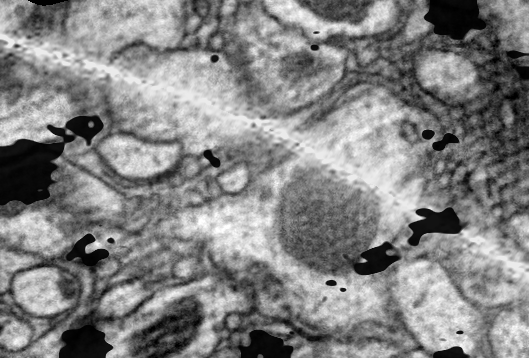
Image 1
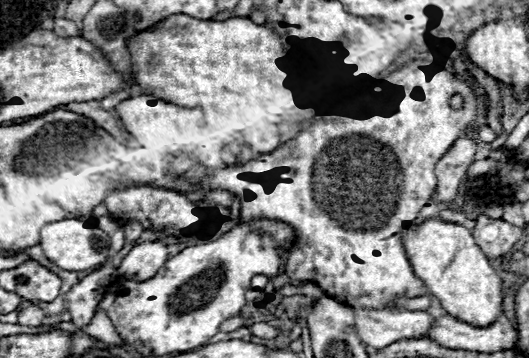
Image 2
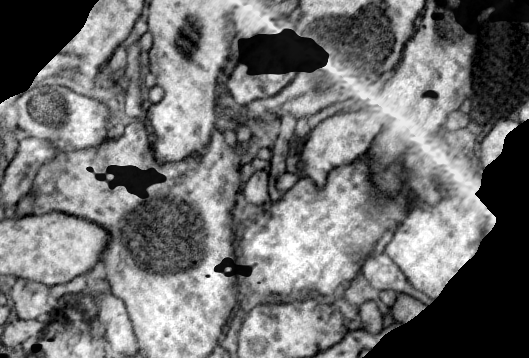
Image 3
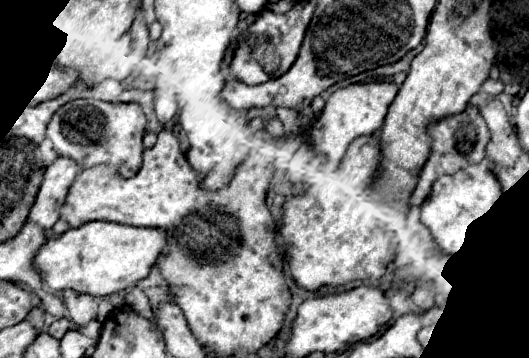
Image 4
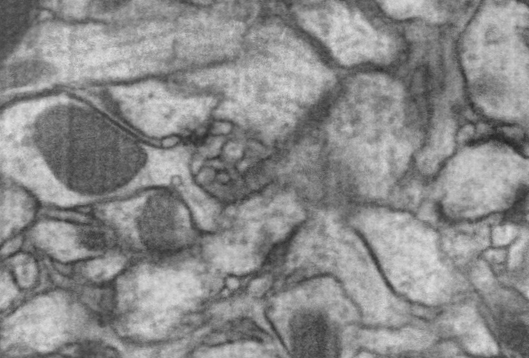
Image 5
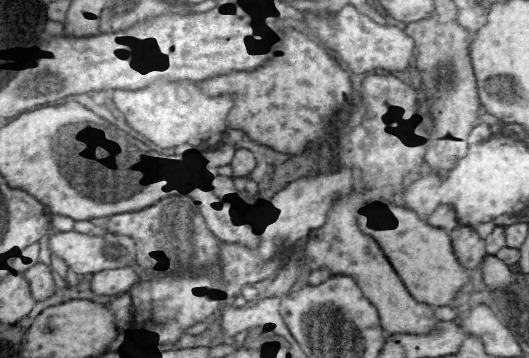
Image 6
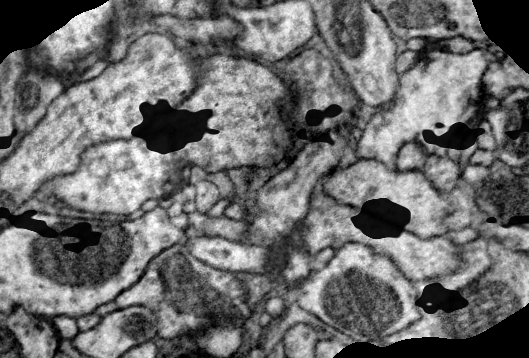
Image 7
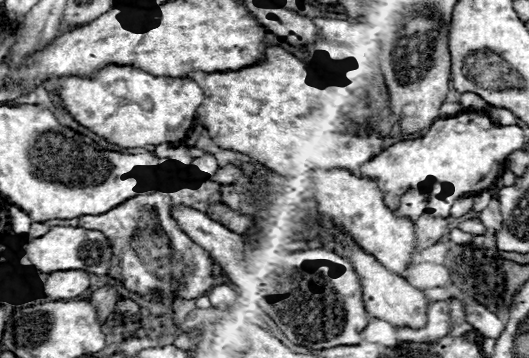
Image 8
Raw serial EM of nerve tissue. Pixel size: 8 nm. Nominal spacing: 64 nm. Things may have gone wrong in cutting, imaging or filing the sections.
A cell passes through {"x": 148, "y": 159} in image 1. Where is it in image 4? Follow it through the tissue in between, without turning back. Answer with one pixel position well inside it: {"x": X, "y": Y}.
{"x": 358, "y": 110}

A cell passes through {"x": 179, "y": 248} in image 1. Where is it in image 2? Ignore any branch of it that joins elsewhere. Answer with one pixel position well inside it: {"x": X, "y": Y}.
{"x": 221, "y": 197}

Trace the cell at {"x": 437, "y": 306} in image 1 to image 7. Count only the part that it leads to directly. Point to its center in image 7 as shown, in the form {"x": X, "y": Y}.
{"x": 407, "y": 199}

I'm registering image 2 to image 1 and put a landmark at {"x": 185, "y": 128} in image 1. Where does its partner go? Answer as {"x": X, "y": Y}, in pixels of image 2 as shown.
{"x": 206, "y": 95}

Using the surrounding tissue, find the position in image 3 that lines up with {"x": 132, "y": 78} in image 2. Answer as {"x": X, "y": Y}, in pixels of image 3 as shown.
{"x": 389, "y": 148}

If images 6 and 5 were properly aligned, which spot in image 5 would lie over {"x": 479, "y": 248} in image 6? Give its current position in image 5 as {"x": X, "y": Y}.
{"x": 464, "y": 248}

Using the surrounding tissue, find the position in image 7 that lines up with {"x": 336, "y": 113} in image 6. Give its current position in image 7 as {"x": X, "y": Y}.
{"x": 267, "y": 106}

